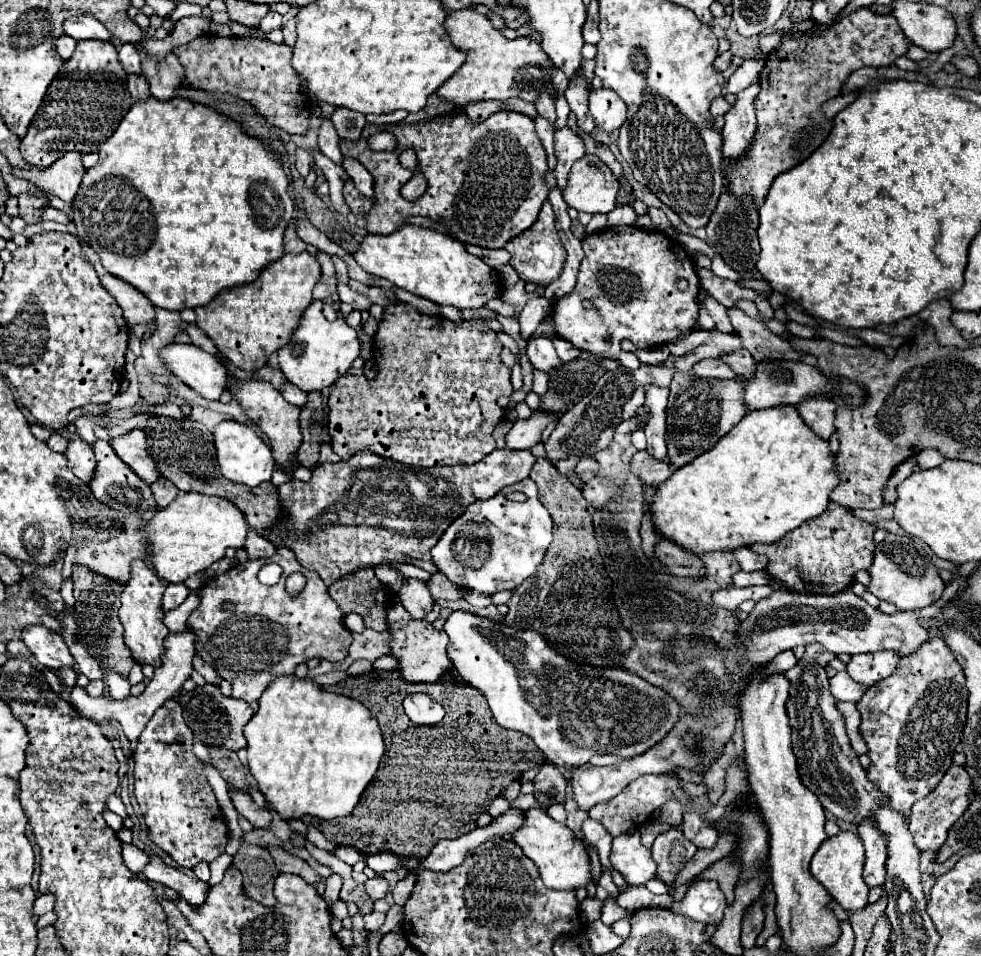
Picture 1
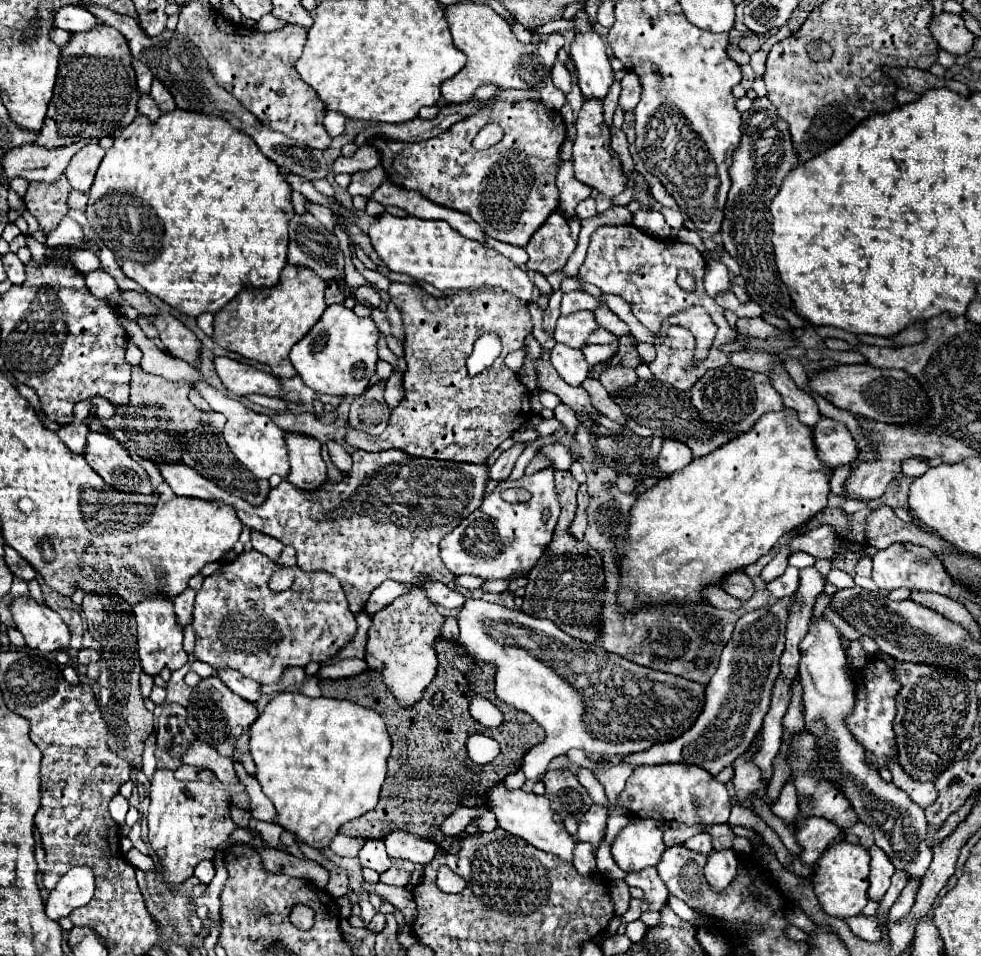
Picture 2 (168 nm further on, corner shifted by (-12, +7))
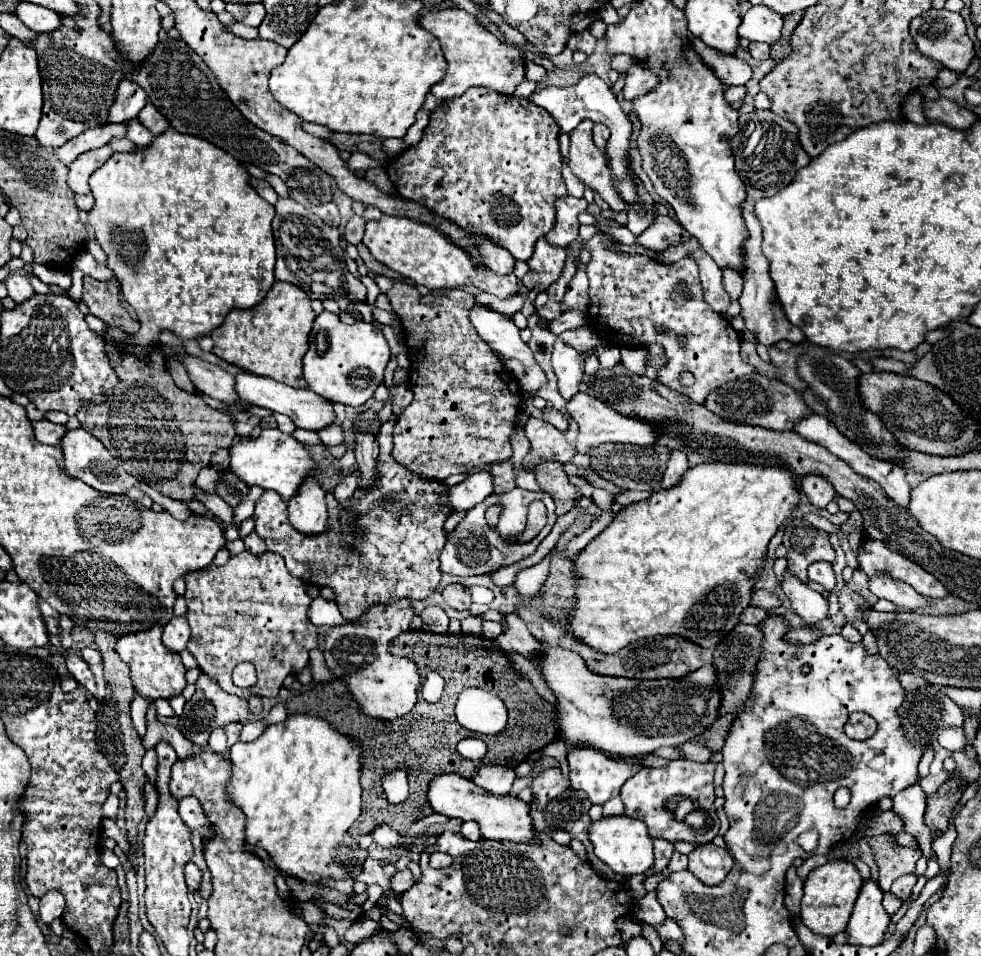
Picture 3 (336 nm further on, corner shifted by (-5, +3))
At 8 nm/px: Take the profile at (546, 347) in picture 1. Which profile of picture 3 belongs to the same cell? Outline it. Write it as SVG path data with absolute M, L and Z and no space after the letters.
M557 339L553 347L551 365L559 379L559 393L563 395L563 399L571 399L579 391L579 383L583 379L585 357Z

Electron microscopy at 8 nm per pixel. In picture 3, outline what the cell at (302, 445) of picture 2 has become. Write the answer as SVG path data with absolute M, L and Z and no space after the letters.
M309 477L301 489L297 489L297 497L291 497L287 501L289 507L289 523L305 533L321 533L325 531L327 523L327 505L325 505L325 493L315 477Z

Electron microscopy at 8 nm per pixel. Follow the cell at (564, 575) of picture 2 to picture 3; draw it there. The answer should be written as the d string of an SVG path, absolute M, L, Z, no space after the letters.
M545 461L545 465L537 465L537 469L533 469L533 475L537 483L555 499L557 515L563 515L573 507L575 487L567 481L567 475L563 473L561 463Z

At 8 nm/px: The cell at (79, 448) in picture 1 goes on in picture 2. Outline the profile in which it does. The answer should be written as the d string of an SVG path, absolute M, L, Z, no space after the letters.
M70 421L68 425L64 425L56 435L60 437L60 441L72 451L72 453L82 453L84 451L84 437L88 435L88 425L84 421Z

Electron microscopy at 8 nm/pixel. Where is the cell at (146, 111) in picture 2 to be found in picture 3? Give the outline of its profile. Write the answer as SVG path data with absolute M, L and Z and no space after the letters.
M133 119L133 121L125 121L127 127L127 139L131 139L135 145L149 145L153 139L153 133L149 133L145 129L145 125L141 125L141 121Z

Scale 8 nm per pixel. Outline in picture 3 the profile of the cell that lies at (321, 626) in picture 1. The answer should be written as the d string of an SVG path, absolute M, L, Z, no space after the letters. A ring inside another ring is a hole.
M243 551L221 567L209 565L189 573L185 579L187 621L191 625L187 651L223 691L245 699L253 693L275 697L287 675L295 675L309 665L309 653L319 645L319 631L307 617L311 595L305 581L289 577L279 553L251 555ZM243 661L255 665L257 683L239 689L231 681L231 673Z

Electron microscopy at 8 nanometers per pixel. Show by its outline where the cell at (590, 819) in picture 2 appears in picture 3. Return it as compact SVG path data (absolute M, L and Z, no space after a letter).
M589 747L571 749L567 761L571 769L571 785L577 791L585 791L593 805L603 805L611 797L617 797L629 775L641 769L639 765L617 761Z

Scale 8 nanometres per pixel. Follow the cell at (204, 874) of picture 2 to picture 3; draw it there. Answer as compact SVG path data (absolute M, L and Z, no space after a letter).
M187 863L185 865L185 879L187 879L187 887L189 889L193 889L193 891L197 891L199 889L199 885L201 885L201 871L199 871L199 867L195 865L195 863Z

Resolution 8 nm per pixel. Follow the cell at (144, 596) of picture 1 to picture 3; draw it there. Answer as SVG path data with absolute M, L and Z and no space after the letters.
M155 625L151 629L145 631L137 631L137 633L127 633L121 635L115 649L119 653L119 657L129 665L131 669L131 679L133 679L133 687L137 689L137 693L141 693L143 697L155 701L159 697L173 697L177 693L183 691L183 687L187 685L185 681L185 667L181 663L179 653L169 651L163 641L161 641L161 631L163 627Z

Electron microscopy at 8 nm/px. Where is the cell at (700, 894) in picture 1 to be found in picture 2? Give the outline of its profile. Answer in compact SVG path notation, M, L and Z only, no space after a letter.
M712 849L708 853L708 863L704 867L704 875L706 875L706 881L716 889L716 891L722 891L726 889L734 877L736 877L736 871L738 871L738 855L734 849Z

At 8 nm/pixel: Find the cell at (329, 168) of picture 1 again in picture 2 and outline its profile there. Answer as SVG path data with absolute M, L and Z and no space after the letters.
M382 165L370 169L370 171L358 171L352 175L352 183L348 187L350 195L362 195L366 199L372 197L372 193L376 191L378 185L382 185L386 179L386 171L382 169Z

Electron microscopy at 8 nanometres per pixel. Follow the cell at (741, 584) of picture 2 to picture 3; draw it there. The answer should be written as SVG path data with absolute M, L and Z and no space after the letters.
M753 589L753 601L751 601L753 607L761 607L761 609L773 609L773 607L779 607L779 599L767 591L761 591L761 589Z

